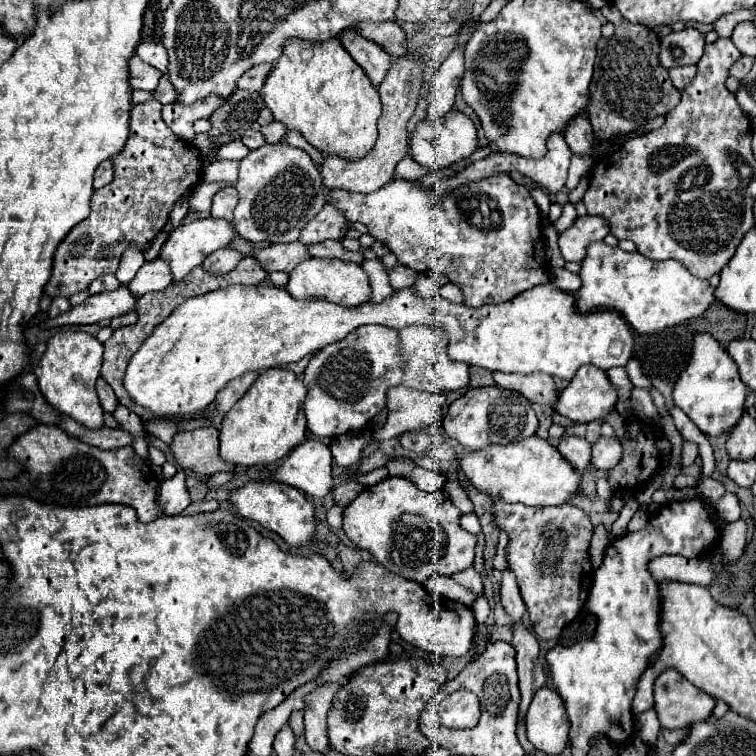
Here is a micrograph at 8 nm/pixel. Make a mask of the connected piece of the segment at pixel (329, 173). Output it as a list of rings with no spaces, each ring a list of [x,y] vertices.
[[[427,20],[419,24],[419,30],[415,34],[409,34],[405,40],[405,54],[393,58],[393,64],[385,76],[385,80],[379,84],[379,96],[383,102],[383,114],[379,118],[379,138],[373,150],[369,150],[363,158],[359,160],[347,160],[341,156],[327,156],[321,164],[321,176],[323,176],[323,186],[325,188],[343,188],[351,192],[361,192],[361,194],[371,194],[383,188],[395,172],[395,166],[399,160],[409,152],[407,144],[407,122],[413,116],[413,110],[419,100],[419,92],[423,86],[423,74],[427,68],[427,62],[421,60],[425,52],[429,50],[431,44],[435,44],[441,38],[449,38],[451,34],[457,34],[461,30],[459,20],[451,20],[447,24],[443,22],[433,22]]]

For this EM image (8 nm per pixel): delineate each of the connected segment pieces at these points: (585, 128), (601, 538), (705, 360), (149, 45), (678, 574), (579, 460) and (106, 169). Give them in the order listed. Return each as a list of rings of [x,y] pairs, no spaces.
[[[583,114],[575,116],[563,130],[563,136],[573,154],[591,154],[593,152],[593,148],[591,148],[593,130],[591,130],[587,116],[583,116]]]
[[[597,526],[597,528],[595,528],[595,534],[593,534],[593,538],[591,538],[591,548],[589,548],[593,568],[597,568],[597,564],[601,564],[603,552],[605,552],[607,544],[609,544],[609,538],[607,538],[605,528],[603,528],[603,526]]]
[[[695,334],[687,366],[675,380],[675,404],[697,424],[703,434],[719,436],[727,432],[743,414],[747,388],[739,378],[739,368],[725,352],[725,348],[711,334]]]
[[[141,42],[137,46],[137,56],[143,62],[159,68],[161,72],[165,72],[165,68],[167,68],[167,52],[161,42]]]
[[[659,556],[655,560],[649,560],[647,570],[657,582],[673,578],[679,582],[709,586],[713,580],[713,574],[705,568],[705,564],[701,564],[697,558],[685,558],[685,556]]]
[[[565,436],[561,438],[557,446],[559,454],[571,462],[573,470],[583,474],[585,468],[589,466],[589,442],[585,438],[575,438],[575,436]]]
[[[105,160],[97,170],[95,170],[95,188],[103,188],[113,180],[113,164],[111,160]]]

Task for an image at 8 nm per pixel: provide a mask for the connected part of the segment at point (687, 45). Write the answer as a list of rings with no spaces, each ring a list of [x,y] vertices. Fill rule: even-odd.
[[[685,28],[679,32],[671,32],[665,38],[661,38],[659,64],[663,68],[697,64],[699,58],[703,56],[703,48],[705,48],[705,34],[701,34],[699,30]]]

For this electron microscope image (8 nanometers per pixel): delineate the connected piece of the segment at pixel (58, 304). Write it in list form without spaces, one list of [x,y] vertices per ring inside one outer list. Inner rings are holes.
[[[53,298],[51,300],[51,306],[49,306],[49,318],[55,318],[55,316],[59,316],[59,314],[63,314],[63,312],[67,312],[71,308],[71,304],[69,304],[69,300],[67,298]]]

